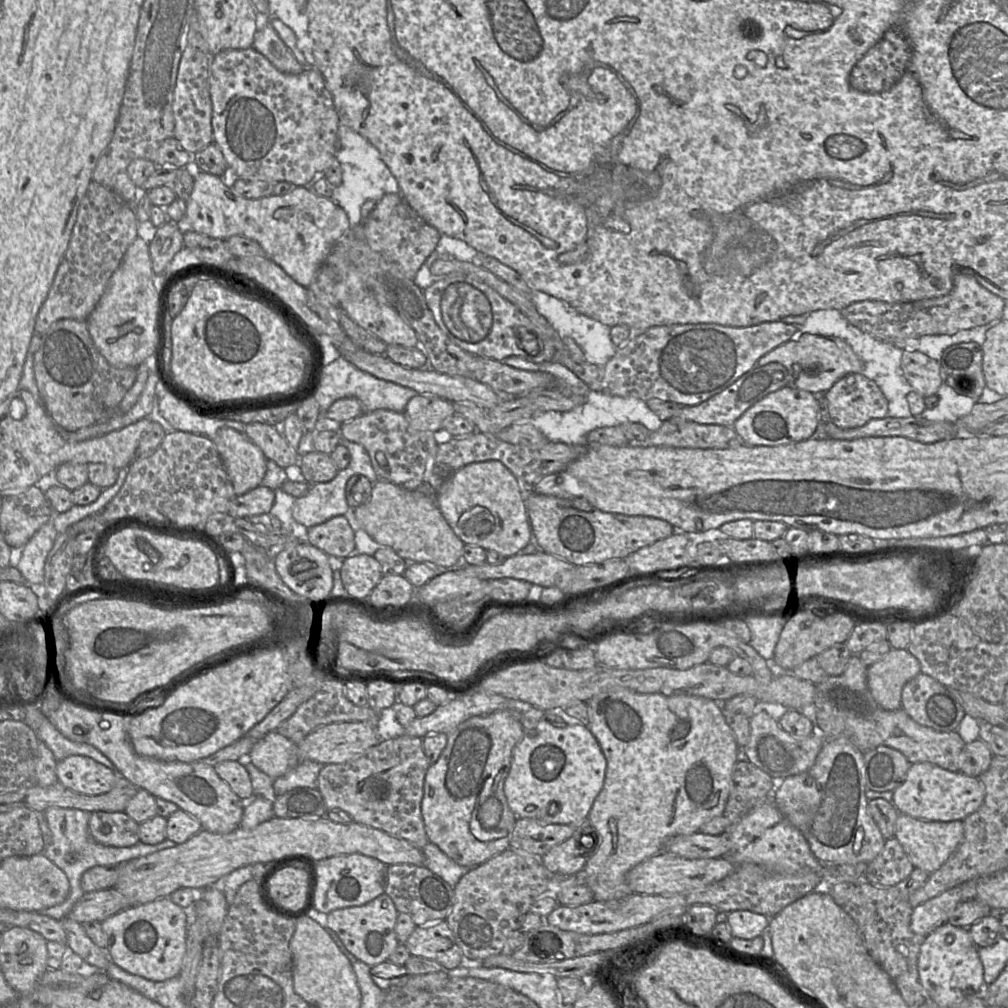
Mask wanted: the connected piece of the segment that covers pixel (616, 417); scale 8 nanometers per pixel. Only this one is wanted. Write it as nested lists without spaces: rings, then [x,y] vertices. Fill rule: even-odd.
[[[597,389],[590,390],[583,403],[579,403],[569,411],[539,411],[529,421],[550,442],[566,445],[587,445],[587,434],[598,428],[641,423],[650,431],[654,431],[664,422],[659,421],[647,403],[639,398],[610,395]]]

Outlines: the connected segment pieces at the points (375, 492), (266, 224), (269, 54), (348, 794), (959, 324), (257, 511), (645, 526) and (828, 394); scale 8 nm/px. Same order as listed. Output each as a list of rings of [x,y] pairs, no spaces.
[[[377,480],[373,484],[369,500],[354,508],[359,526],[376,542],[392,548],[400,557],[407,561],[407,567],[413,562],[431,562],[445,568],[455,568],[463,565],[462,549],[464,543],[454,533],[436,503],[435,496],[426,496],[416,489],[407,489],[387,480]]]
[[[194,172],[194,187],[184,202],[184,226],[215,239],[234,235],[248,237],[260,244],[266,257],[280,266],[295,282],[308,288],[336,242],[351,227],[346,212],[334,200],[315,194],[310,186],[293,187],[285,195],[248,199],[225,186],[220,177],[207,172]]]
[[[270,23],[255,32],[252,47],[265,56],[280,72],[299,74],[304,70]]]
[[[403,734],[379,741],[349,761],[325,764],[318,775],[317,789],[328,810],[342,809],[353,821],[403,838],[422,849],[429,841],[421,814],[424,778],[429,766],[422,738]]]
[[[965,274],[953,276],[951,291],[941,297],[903,303],[886,303],[865,300],[853,303],[841,310],[844,318],[859,330],[876,339],[894,344],[924,335],[953,336],[978,326],[989,326],[1002,319],[1005,300],[993,294]]]
[[[259,485],[238,495],[228,503],[228,514],[233,517],[250,517],[269,513],[275,500],[275,490]]]
[[[526,489],[525,506],[532,533],[543,552],[574,566],[601,563],[616,558],[625,559],[637,550],[674,533],[673,526],[665,520],[602,512],[584,498],[559,498]]]
[[[862,373],[848,374],[824,393],[828,407],[828,421],[838,428],[858,428],[870,420],[888,416],[888,400],[878,385]]]

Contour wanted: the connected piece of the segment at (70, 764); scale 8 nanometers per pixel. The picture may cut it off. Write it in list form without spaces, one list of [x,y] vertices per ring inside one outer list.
[[[81,755],[69,756],[56,764],[58,782],[74,792],[89,796],[102,795],[112,790],[119,775],[118,771]]]

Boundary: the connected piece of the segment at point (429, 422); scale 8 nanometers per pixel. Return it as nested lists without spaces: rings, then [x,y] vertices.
[[[417,394],[408,401],[403,413],[412,428],[435,432],[443,428],[444,421],[454,415],[455,410],[453,403],[446,399]]]

